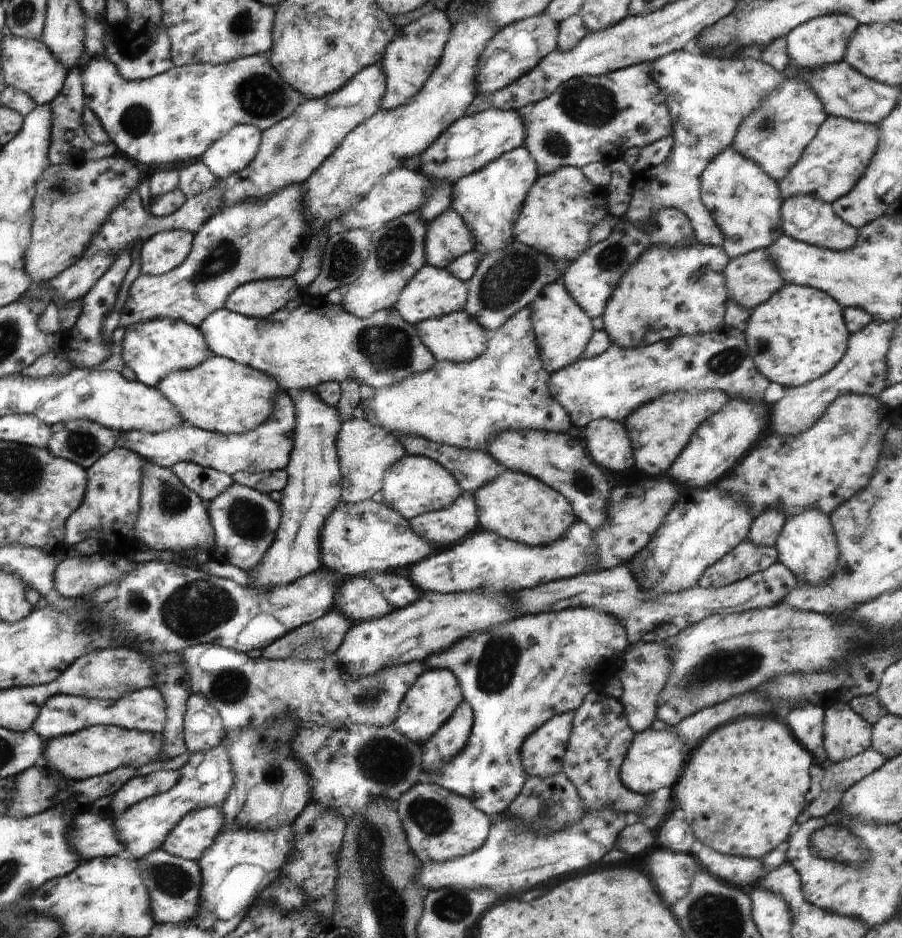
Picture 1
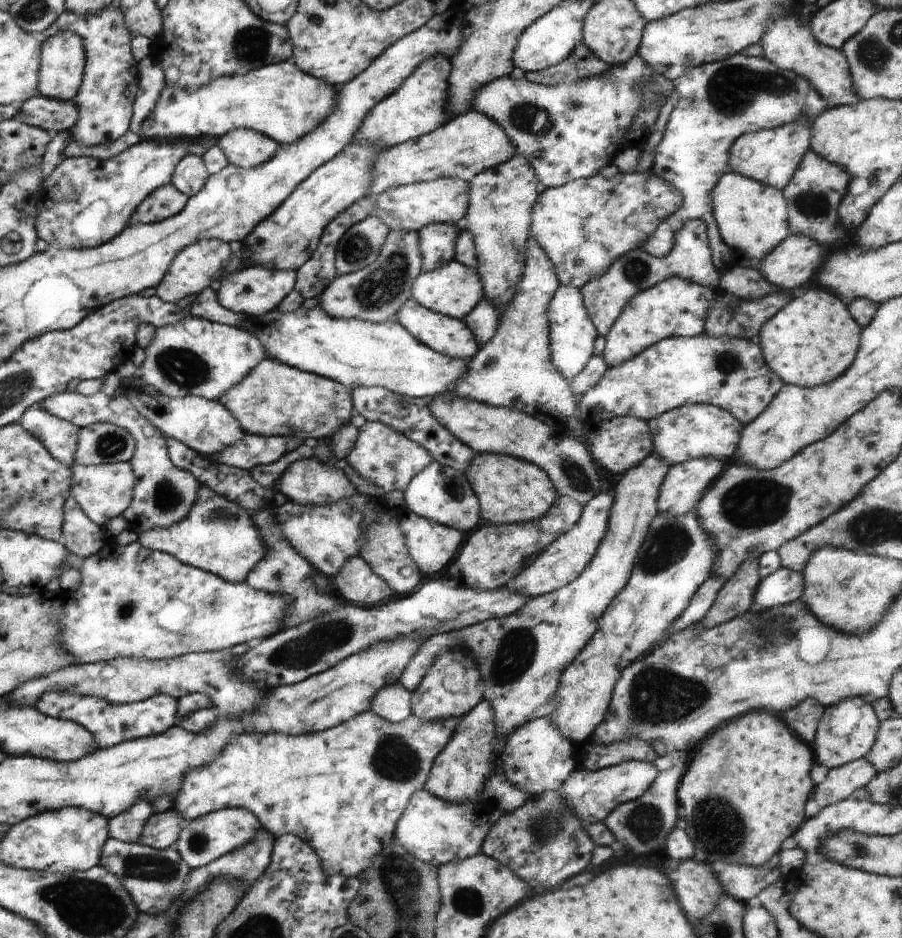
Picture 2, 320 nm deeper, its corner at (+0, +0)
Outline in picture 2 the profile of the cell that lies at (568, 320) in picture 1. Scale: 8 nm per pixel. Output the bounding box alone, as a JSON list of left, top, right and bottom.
[547,285,599,382]

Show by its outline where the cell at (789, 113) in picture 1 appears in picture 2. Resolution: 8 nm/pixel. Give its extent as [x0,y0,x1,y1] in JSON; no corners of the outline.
[728,118,811,190]

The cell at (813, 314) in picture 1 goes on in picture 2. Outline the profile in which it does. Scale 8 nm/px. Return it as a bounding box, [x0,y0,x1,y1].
[757,290,862,387]

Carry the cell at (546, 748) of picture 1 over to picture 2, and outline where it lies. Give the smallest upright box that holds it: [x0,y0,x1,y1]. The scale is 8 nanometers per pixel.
[500,717,576,796]

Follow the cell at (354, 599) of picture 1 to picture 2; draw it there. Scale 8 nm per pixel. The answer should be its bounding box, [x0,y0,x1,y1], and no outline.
[331,555,393,605]

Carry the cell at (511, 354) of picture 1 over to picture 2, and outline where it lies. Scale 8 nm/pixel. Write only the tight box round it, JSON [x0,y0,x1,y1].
[452,236,578,432]

